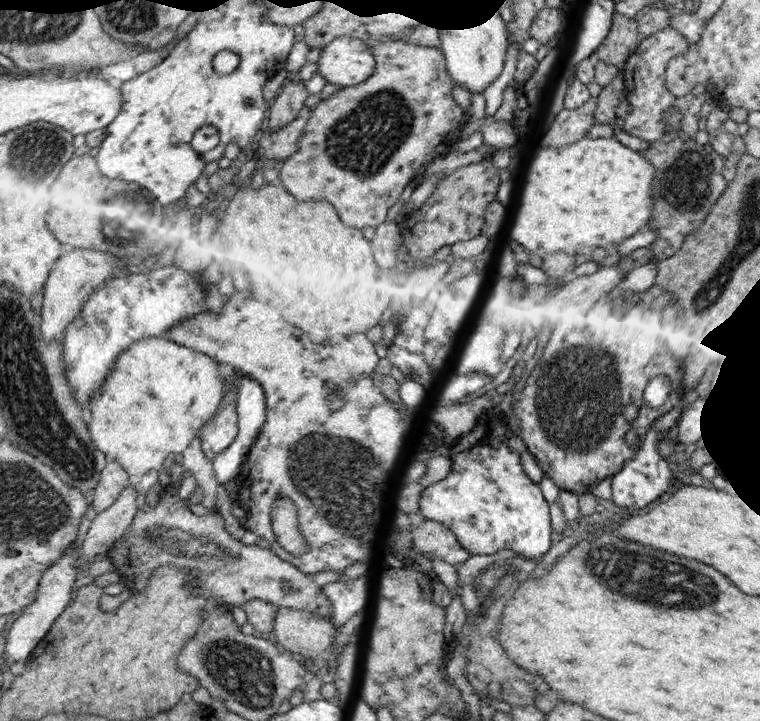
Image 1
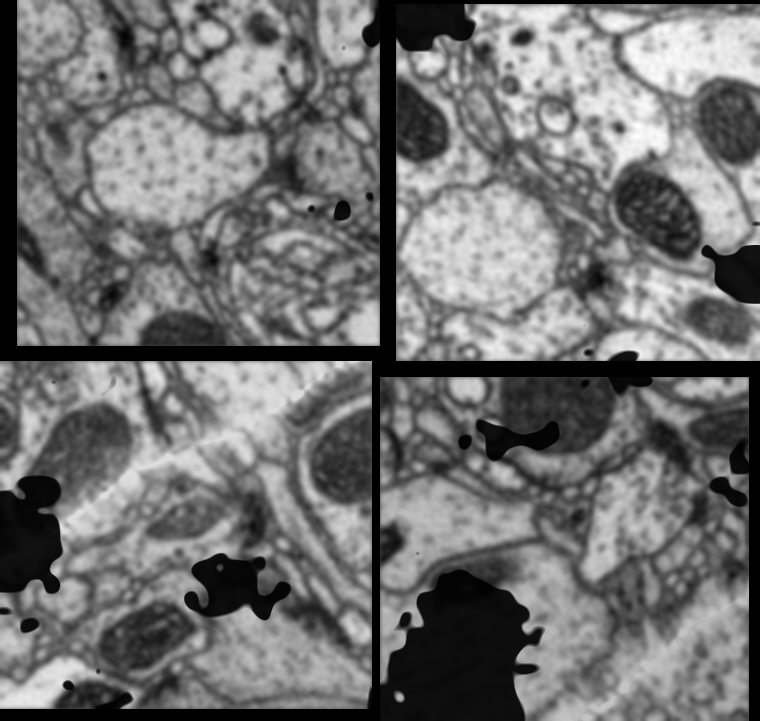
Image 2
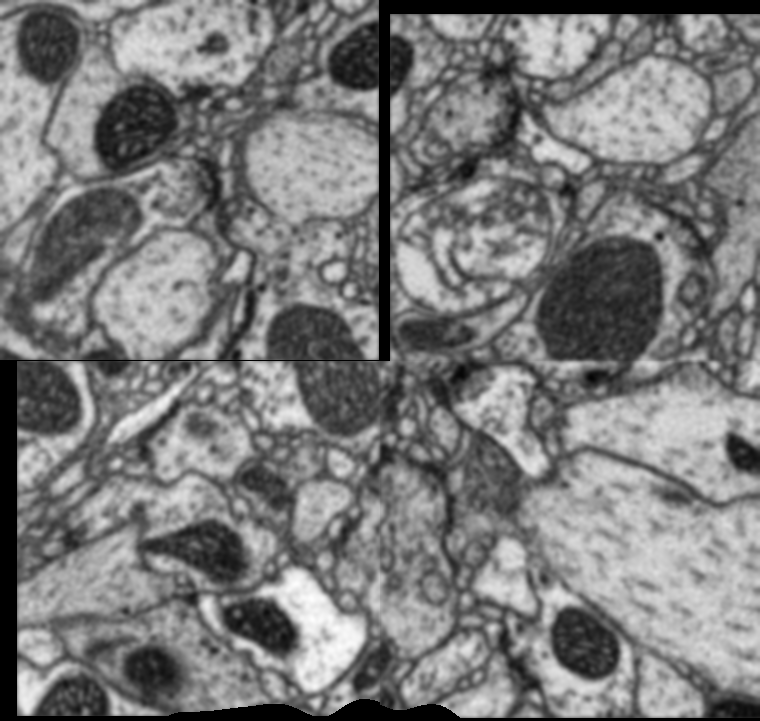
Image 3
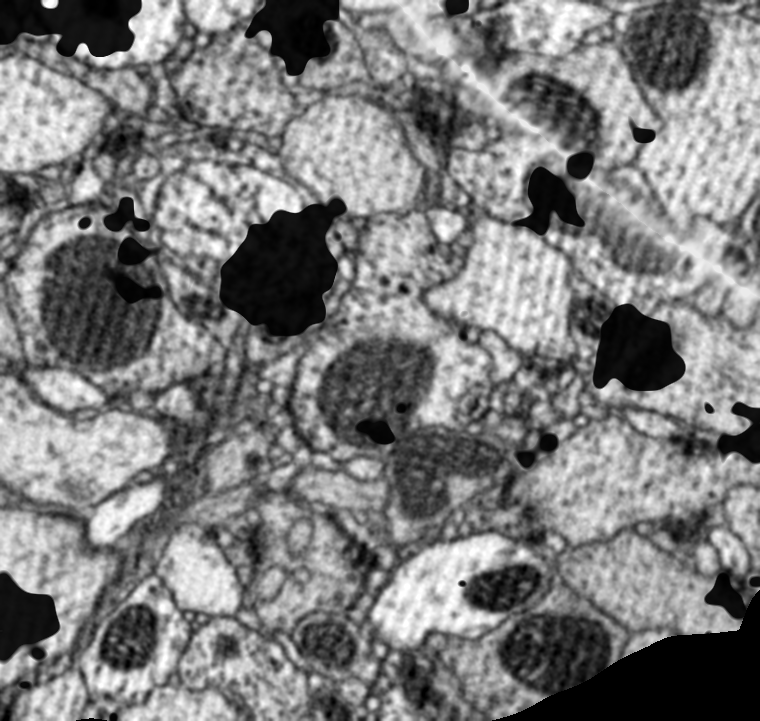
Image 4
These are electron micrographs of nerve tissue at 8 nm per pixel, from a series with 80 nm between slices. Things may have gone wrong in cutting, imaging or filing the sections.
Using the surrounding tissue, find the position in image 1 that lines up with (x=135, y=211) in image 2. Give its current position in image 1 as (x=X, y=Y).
(x=614, y=238)

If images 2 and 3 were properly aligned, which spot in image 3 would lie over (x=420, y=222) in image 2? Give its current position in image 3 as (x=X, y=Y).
(x=362, y=143)

